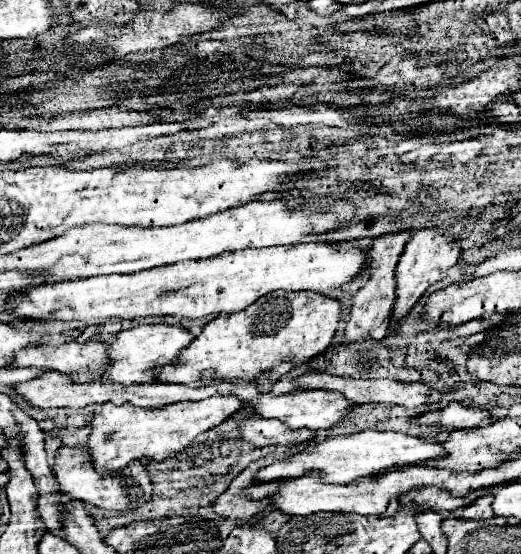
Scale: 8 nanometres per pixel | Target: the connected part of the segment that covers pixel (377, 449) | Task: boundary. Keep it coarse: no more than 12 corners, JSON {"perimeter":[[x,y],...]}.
{"perimeter":[[367,429],[313,441],[257,481],[301,477],[349,485],[445,457],[441,443]]}

